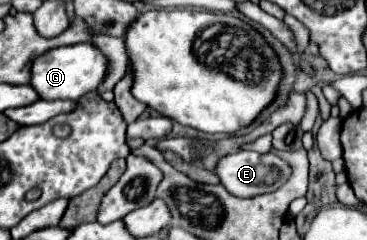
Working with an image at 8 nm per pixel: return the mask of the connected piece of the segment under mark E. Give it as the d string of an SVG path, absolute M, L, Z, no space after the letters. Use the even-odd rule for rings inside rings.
M241 150L237 154L225 156L219 162L217 176L221 178L221 184L227 190L231 190L231 194L249 198L249 196L257 196L257 194L275 192L279 186L283 186L283 182L287 182L287 178L291 178L291 166L283 158L279 158L275 152L259 154L259 152L251 152L251 150Z

